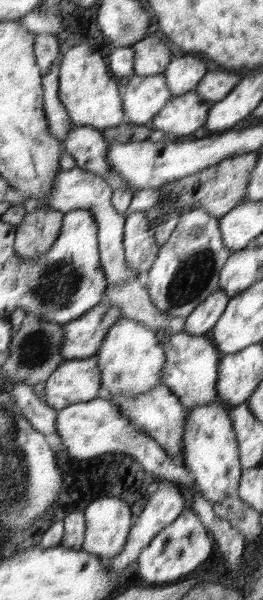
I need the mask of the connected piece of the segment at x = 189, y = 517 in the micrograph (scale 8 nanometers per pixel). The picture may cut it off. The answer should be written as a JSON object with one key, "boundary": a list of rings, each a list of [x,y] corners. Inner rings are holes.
{"boundary":[[[193,509],[182,512],[171,524],[155,535],[149,546],[140,554],[136,572],[149,584],[169,583],[182,576],[190,576],[201,562],[207,561],[213,550],[211,534],[203,526],[199,515]]]}

